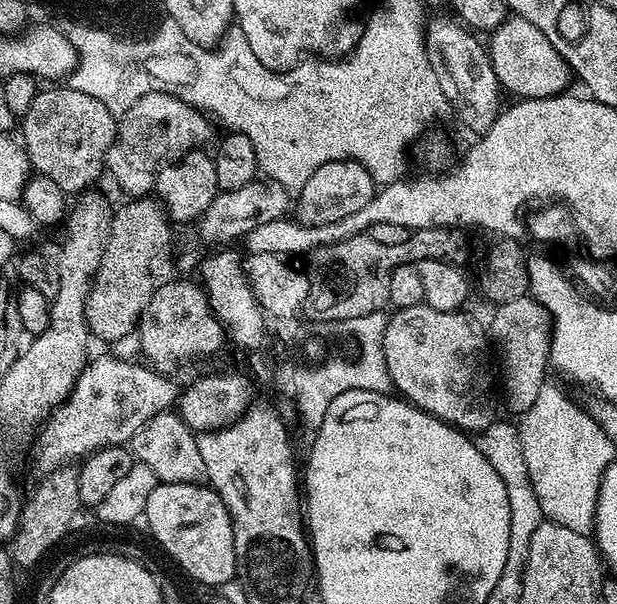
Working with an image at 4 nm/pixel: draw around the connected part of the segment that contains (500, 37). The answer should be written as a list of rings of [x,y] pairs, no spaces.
[[[507,16],[501,24],[489,35],[488,51],[492,68],[498,77],[499,84],[503,91],[518,94],[519,99],[527,98],[553,98],[561,95],[562,90],[572,82],[572,71],[569,64],[565,62],[556,52],[556,48],[528,20],[517,16]]]

